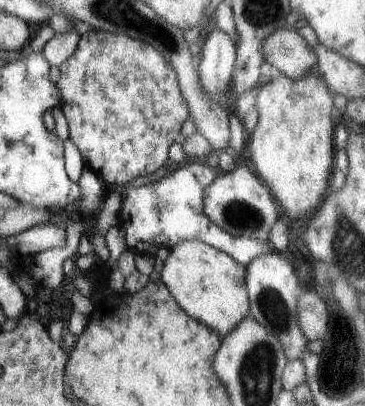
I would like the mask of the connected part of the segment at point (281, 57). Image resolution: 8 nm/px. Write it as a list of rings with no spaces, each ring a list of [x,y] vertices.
[[[295,28],[273,32],[265,42],[265,60],[273,69],[285,72],[293,80],[301,80],[311,72],[320,72],[317,52]]]

